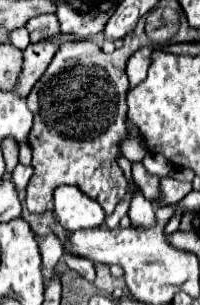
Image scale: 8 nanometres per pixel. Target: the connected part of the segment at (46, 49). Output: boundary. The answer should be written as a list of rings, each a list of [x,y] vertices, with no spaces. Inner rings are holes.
[[[42,40],[38,44],[30,44],[24,50],[24,68],[22,68],[18,86],[16,86],[20,96],[24,96],[24,98],[28,96],[32,86],[38,82],[38,78],[44,74],[44,70],[52,62],[56,50],[58,50],[58,44],[54,44],[50,40]]]

